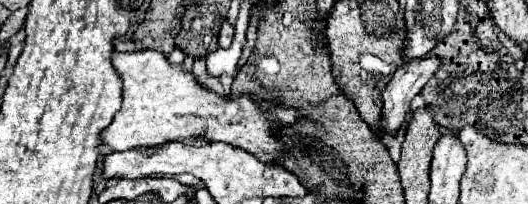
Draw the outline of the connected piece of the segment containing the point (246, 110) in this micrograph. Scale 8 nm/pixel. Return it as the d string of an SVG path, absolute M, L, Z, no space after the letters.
M139 50L139 52L113 52L113 68L123 80L123 104L121 110L115 114L113 122L101 132L101 142L107 144L111 150L123 152L137 146L157 146L163 142L187 138L187 136L205 136L209 142L227 142L235 144L243 150L249 150L263 162L275 162L275 156L281 154L281 144L273 136L273 128L281 124L293 124L301 114L293 108L281 108L277 104L255 104L249 96L241 98L227 98L217 96L205 88L201 88L193 74L183 72L181 66L171 66L167 56L155 50Z

